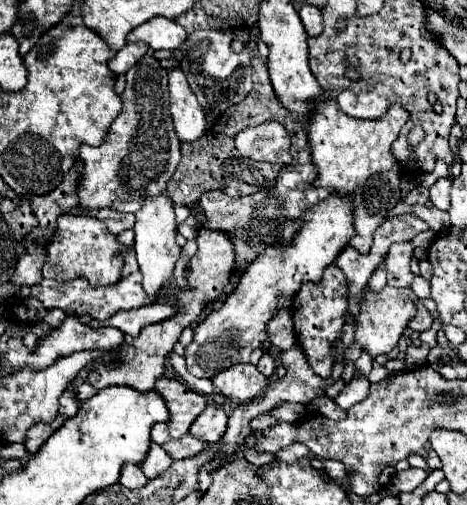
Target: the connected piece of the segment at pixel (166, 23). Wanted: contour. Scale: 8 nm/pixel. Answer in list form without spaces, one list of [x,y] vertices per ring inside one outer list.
[[[154,17],[142,25],[138,25],[134,31],[130,31],[130,35],[126,35],[126,41],[144,41],[152,51],[158,49],[178,49],[184,39],[186,39],[186,31],[182,25],[178,25],[172,19],[166,17]]]

